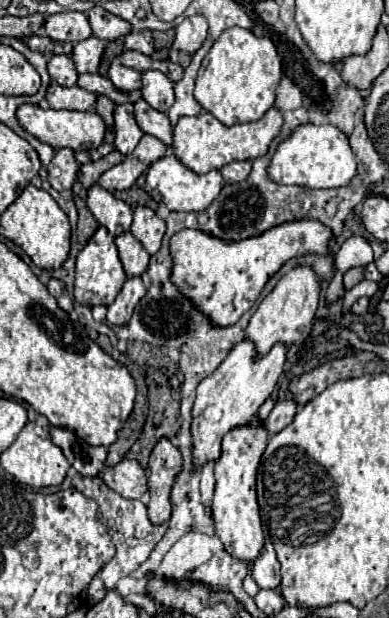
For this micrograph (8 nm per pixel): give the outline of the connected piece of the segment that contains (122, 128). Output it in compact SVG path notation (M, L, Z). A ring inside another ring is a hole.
M121 103L115 105L115 149L121 155L129 155L139 139L143 137L143 131L139 129L135 117L133 117L133 105Z

